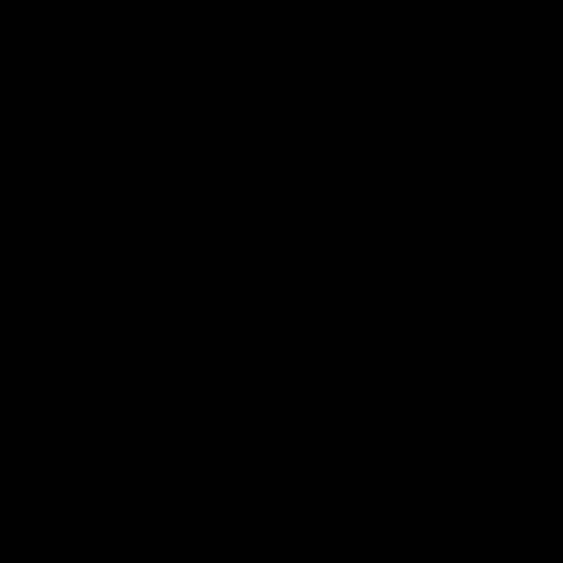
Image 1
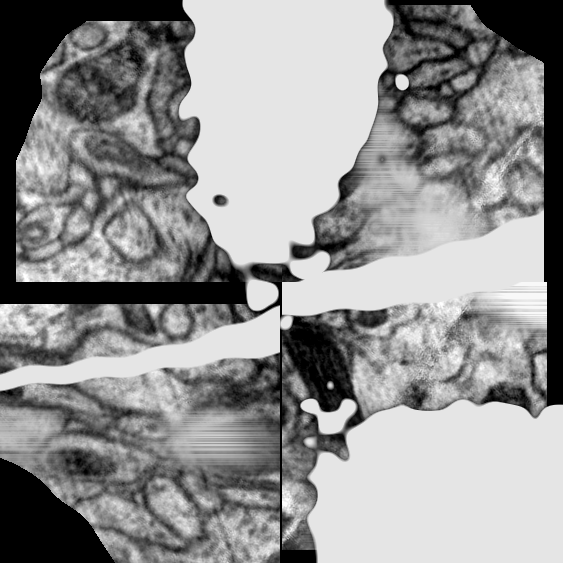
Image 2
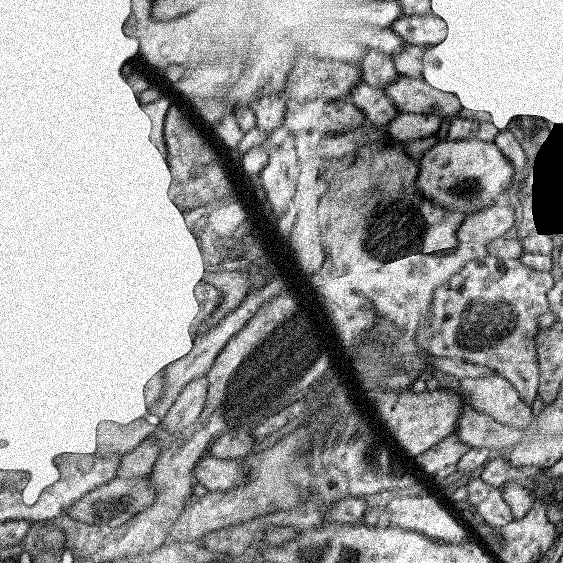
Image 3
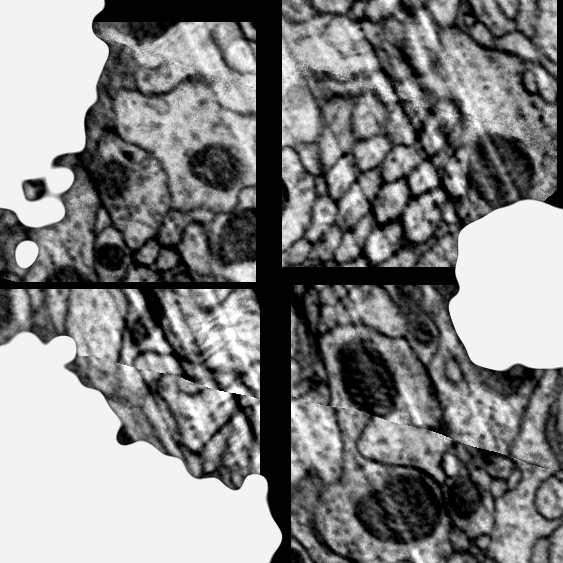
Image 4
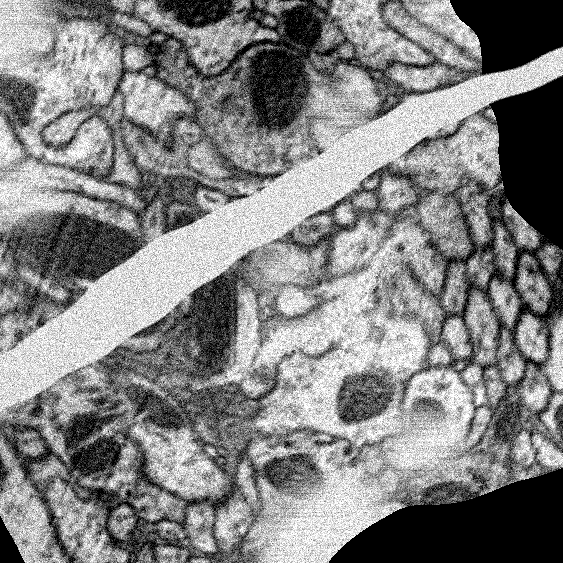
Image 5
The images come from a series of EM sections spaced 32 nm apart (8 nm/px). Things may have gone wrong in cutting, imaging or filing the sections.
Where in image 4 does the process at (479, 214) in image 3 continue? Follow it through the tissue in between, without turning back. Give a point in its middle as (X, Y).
(194, 253)

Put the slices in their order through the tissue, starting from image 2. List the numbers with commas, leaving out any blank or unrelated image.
2, 4, 5, 3

